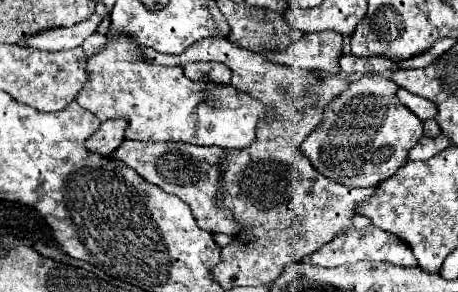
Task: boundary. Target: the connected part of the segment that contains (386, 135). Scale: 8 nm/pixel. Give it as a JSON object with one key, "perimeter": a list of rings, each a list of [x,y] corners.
{"perimeter":[[[365,74],[333,98],[323,110],[323,120],[301,144],[313,168],[333,182],[367,188],[381,184],[405,166],[409,150],[423,136],[423,122],[399,102],[397,90],[399,86],[387,76]]]}

